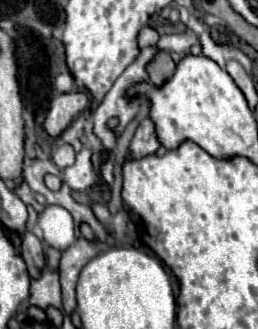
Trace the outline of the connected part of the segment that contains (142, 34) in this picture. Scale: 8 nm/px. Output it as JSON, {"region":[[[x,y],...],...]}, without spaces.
{"region":[[[147,26],[139,30],[139,36],[137,36],[137,44],[139,44],[139,48],[155,46],[157,40],[159,40],[159,34],[157,34],[155,30],[151,30],[151,28],[147,28]]]}

